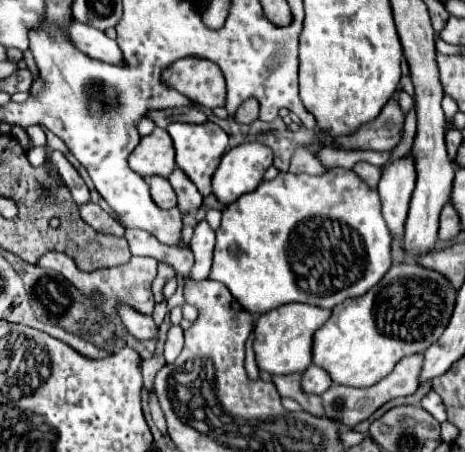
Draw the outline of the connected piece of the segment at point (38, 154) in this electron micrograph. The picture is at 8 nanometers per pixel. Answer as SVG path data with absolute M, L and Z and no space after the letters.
M33 147L33 149L29 149L29 151L27 151L27 159L29 159L29 163L31 163L33 167L43 165L45 159L47 159L47 147Z

